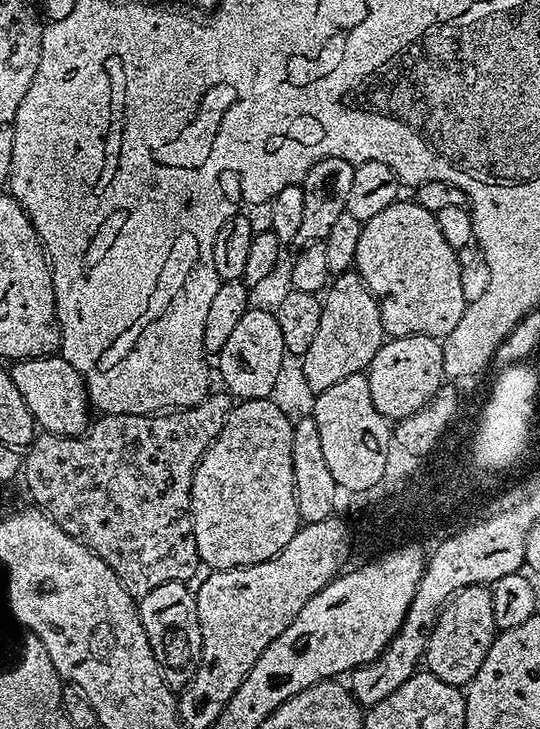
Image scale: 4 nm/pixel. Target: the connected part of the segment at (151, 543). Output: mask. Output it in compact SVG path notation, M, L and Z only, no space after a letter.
M213 391L189 408L165 410L151 416L139 416L138 414L114 414L109 416L104 414L96 418L100 420L93 419L80 436L55 436L53 433L41 431L28 445L22 456L22 480L24 476L24 484L28 487L28 496L32 499L29 501L41 512L45 512L67 536L74 538L79 544L86 545L95 556L102 558L102 562L110 565L116 577L123 580L125 585L144 584L143 586L155 586L166 582L191 581L191 576L199 568L202 568L202 561L198 554L198 546L192 529L192 479L197 466L200 465L200 459L204 457L208 447L218 438L226 418L231 414L234 407L233 397L227 391L219 391Z

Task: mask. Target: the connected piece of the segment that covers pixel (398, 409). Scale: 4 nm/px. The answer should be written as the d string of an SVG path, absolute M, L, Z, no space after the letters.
M397 336L385 339L383 346L368 363L366 375L370 382L370 398L374 398L374 410L389 422L404 420L410 414L422 410L430 398L445 383L442 366L444 349L434 336Z

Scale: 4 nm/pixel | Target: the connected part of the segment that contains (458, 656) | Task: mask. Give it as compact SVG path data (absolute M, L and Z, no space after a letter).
M483 584L463 588L461 592L453 595L436 617L436 625L428 639L428 648L424 652L423 663L427 671L442 678L442 682L467 686L474 678L474 674L478 674L478 666L482 666L497 635L491 591Z

